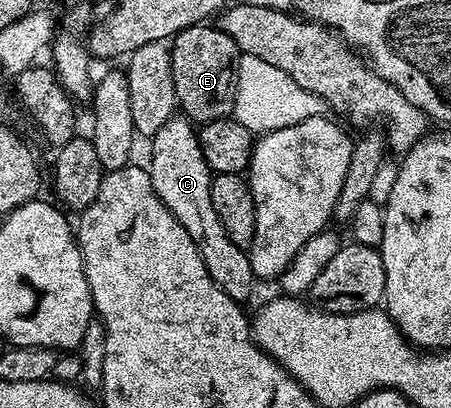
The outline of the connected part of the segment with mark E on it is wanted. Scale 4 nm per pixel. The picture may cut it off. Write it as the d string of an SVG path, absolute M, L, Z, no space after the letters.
M197 25L179 31L171 40L170 50L179 110L196 125L229 118L236 110L236 65L241 56L238 45L219 26Z

